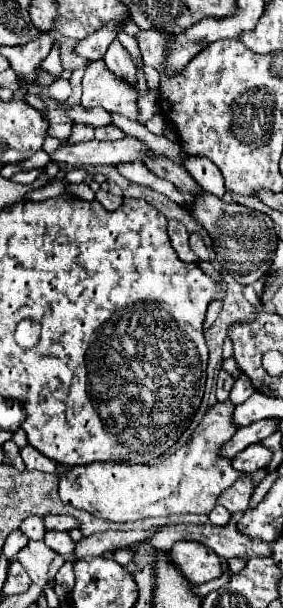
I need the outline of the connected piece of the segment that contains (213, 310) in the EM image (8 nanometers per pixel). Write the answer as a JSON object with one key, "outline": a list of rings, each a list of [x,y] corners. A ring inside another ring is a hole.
{"outline":[[[214,300],[214,302],[208,306],[206,320],[204,320],[204,330],[208,330],[208,328],[214,324],[214,320],[216,320],[218,314],[220,314],[220,310],[222,310],[222,300]]]}

